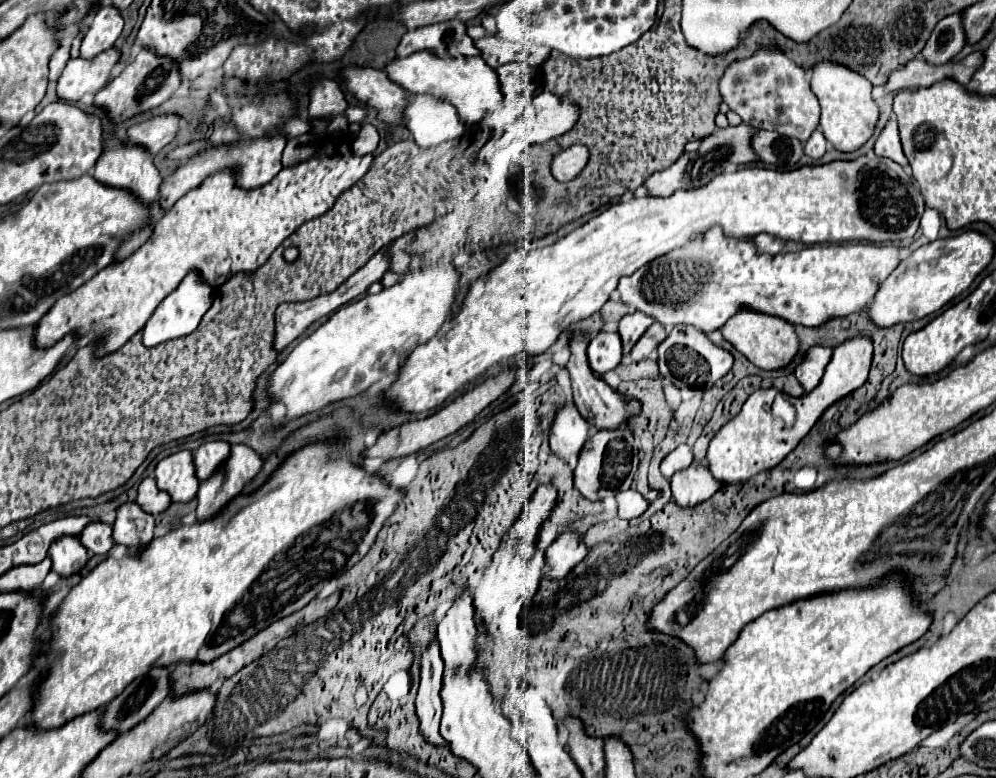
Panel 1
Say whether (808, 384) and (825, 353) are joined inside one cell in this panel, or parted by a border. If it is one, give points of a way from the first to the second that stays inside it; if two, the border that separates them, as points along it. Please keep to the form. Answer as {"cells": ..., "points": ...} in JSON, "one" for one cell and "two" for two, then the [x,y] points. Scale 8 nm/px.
{"cells":"one","points":[[810,366]]}

